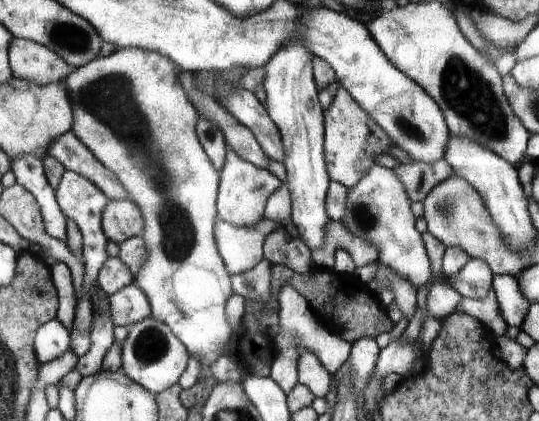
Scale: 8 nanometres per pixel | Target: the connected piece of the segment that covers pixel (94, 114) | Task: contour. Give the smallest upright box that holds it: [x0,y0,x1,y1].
[65,48,235,379]

